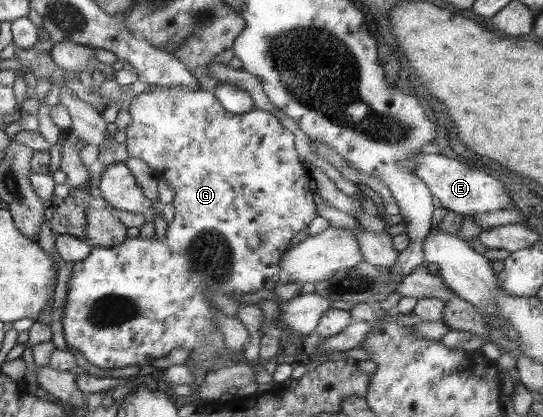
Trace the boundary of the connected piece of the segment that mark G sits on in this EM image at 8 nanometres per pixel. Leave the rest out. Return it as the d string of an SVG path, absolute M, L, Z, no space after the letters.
M160 85L149 86L149 90L131 97L129 101L129 115L131 123L128 123L125 130L125 141L122 144L125 154L144 161L148 167L149 175L162 179L168 188L173 191L170 206L173 210L172 222L168 224L166 234L163 239L151 242L140 242L134 237L126 237L120 245L116 247L95 247L87 257L81 261L76 261L72 266L67 283L67 295L65 295L65 305L63 305L63 315L61 315L61 327L65 343L76 349L85 357L87 363L91 363L99 369L111 369L125 367L129 365L142 366L143 364L153 364L163 361L164 357L173 349L181 347L187 353L192 352L201 344L211 344L214 352L220 351L223 346L223 337L217 326L213 322L213 312L217 309L207 301L201 290L209 289L217 295L235 293L238 296L247 295L258 289L266 289L268 292L282 281L280 267L281 253L287 250L289 241L293 235L307 227L311 219L317 217L317 208L314 200L314 192L309 189L309 180L303 168L303 161L299 159L294 148L294 135L288 128L283 127L277 118L267 111L253 109L249 113L235 115L223 110L216 101L214 92L204 90L192 90L184 87L165 87Z

